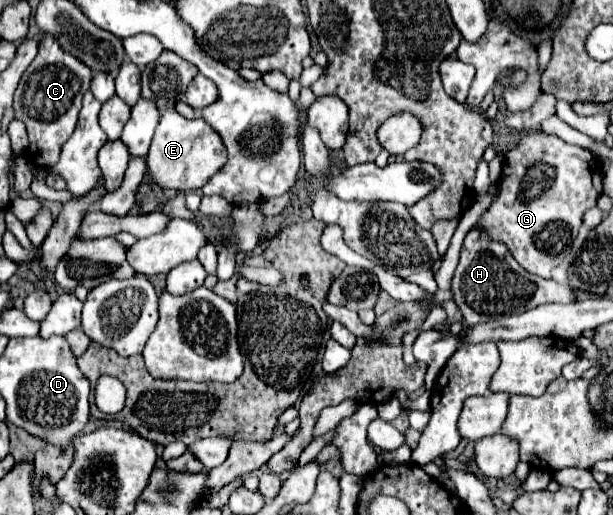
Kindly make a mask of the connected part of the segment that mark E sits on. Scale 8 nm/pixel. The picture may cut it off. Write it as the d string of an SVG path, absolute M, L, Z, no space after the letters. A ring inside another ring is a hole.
M167 110L161 114L151 142L151 150L147 154L147 174L151 176L151 182L177 192L201 190L207 180L223 168L225 162L227 152L221 136L211 126L207 126L203 118L187 120L177 110Z

